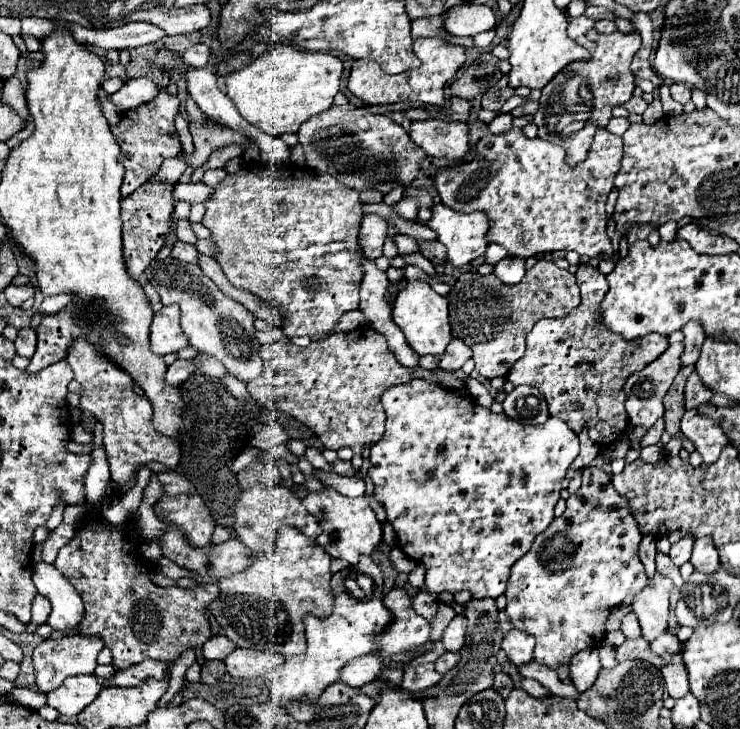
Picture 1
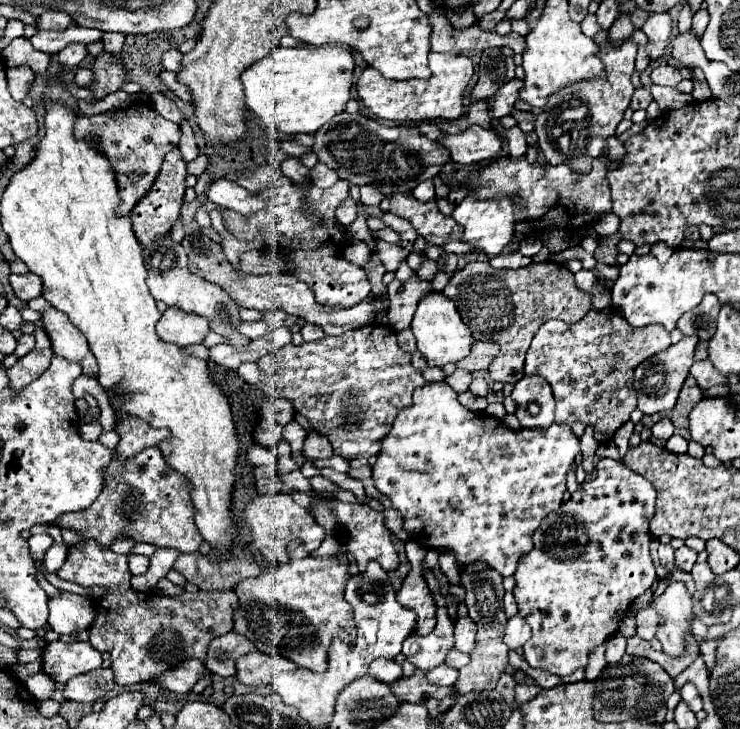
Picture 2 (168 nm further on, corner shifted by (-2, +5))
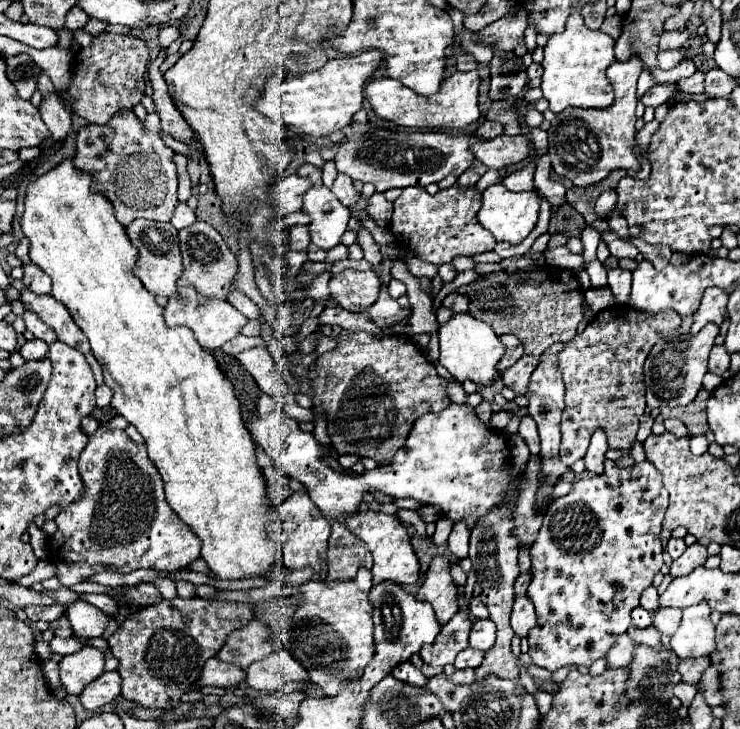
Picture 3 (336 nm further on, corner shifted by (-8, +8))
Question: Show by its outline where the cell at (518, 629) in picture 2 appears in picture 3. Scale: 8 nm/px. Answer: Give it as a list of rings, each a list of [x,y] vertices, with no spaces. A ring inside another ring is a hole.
[[[519,596],[515,598],[513,604],[513,614],[511,614],[511,626],[515,630],[515,634],[519,636],[527,636],[529,630],[537,624],[537,616],[535,616],[535,606],[531,602],[529,596]]]

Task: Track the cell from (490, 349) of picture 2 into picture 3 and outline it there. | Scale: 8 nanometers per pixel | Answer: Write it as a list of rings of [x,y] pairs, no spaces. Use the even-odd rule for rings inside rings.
[[[501,336],[503,344],[507,346],[507,356],[499,362],[499,370],[503,372],[505,368],[511,368],[521,356],[523,356],[523,342],[517,336]]]

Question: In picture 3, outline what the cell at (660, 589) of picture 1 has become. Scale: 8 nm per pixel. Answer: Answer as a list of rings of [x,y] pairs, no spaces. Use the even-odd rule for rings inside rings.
[[[707,602],[703,604],[695,604],[691,608],[683,608],[683,624],[679,626],[679,630],[671,636],[671,650],[679,656],[679,658],[697,658],[697,656],[709,656],[715,650],[715,626],[709,618],[711,610],[707,606]]]

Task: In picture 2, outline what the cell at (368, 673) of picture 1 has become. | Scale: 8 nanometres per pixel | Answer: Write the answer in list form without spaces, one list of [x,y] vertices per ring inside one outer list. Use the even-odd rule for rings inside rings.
[[[375,659],[369,665],[367,675],[375,677],[375,679],[379,679],[383,683],[393,683],[393,679],[401,677],[401,665],[397,665],[395,661],[389,661],[389,659]]]

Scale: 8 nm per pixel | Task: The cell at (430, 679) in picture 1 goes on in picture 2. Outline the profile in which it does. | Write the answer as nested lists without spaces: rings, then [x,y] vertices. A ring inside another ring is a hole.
[[[441,663],[439,667],[433,667],[429,671],[425,671],[425,679],[433,685],[453,685],[457,681],[459,671],[447,667],[445,663]]]

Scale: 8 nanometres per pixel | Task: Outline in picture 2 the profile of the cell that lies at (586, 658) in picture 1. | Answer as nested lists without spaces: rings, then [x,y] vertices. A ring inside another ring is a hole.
[[[599,645],[599,647],[595,647],[595,649],[591,651],[591,655],[589,655],[589,665],[587,665],[587,669],[585,669],[585,679],[587,679],[587,681],[597,679],[605,665],[607,665],[607,661],[605,661],[605,647]]]

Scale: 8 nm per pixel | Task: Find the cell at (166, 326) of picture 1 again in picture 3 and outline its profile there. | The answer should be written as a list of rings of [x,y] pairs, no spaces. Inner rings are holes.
[[[183,286],[183,288],[179,288],[179,292],[175,296],[169,298],[169,302],[165,306],[165,322],[167,322],[167,326],[191,328],[195,334],[195,340],[205,350],[215,350],[215,348],[221,348],[227,340],[235,338],[241,332],[241,328],[247,324],[247,318],[239,310],[235,310],[229,302],[203,296],[193,286]]]

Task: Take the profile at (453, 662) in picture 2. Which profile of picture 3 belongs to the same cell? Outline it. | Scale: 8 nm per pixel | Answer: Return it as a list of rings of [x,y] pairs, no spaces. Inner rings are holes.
[[[465,648],[463,652],[459,652],[457,660],[455,660],[455,668],[477,668],[481,666],[481,660],[483,660],[485,652],[481,650],[475,650],[475,648]]]

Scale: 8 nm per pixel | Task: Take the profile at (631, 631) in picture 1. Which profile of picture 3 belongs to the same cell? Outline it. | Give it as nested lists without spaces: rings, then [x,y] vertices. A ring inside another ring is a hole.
[[[661,608],[655,616],[653,616],[653,624],[661,634],[675,634],[679,624],[681,624],[681,610],[675,608]]]

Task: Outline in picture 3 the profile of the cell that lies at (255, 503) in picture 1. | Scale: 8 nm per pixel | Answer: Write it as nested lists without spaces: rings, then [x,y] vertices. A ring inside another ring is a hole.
[[[305,490],[293,492],[279,508],[275,508],[273,524],[275,524],[275,528],[279,528],[279,532],[269,532],[269,538],[281,548],[285,566],[289,570],[299,570],[299,568],[311,566],[319,574],[321,558],[325,558],[325,552],[327,552],[331,524],[327,518],[323,518],[323,514],[315,506],[315,502],[309,500],[307,492]]]

